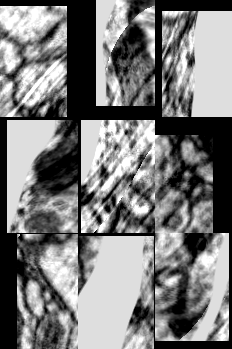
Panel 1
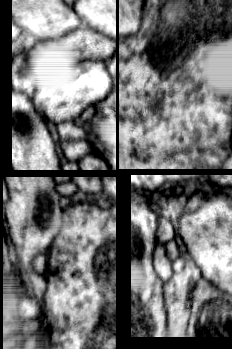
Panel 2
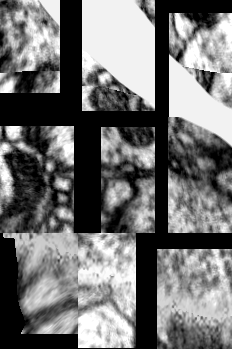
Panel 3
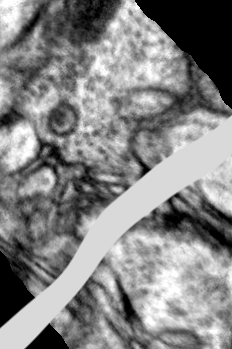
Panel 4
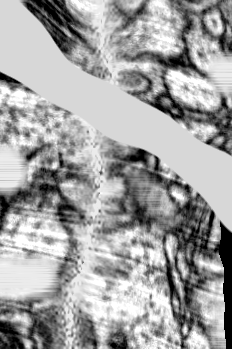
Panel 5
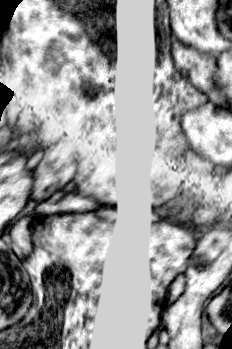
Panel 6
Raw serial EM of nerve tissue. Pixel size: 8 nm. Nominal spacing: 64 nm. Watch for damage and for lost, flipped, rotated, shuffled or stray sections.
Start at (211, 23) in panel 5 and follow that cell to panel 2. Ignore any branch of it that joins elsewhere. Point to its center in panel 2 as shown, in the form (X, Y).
(20, 77)

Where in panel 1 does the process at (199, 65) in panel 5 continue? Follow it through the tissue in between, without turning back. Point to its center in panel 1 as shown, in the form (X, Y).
(163, 211)

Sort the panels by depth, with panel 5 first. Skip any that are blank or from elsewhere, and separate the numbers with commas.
5, 4, 6, 1, 2, 3

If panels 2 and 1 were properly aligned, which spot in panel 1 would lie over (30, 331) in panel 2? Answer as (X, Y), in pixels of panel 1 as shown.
(169, 300)

